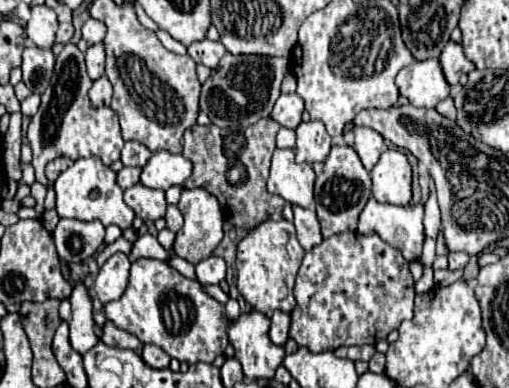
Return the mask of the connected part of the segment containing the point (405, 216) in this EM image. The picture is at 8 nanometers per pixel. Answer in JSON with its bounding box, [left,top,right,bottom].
[358,197,424,261]

